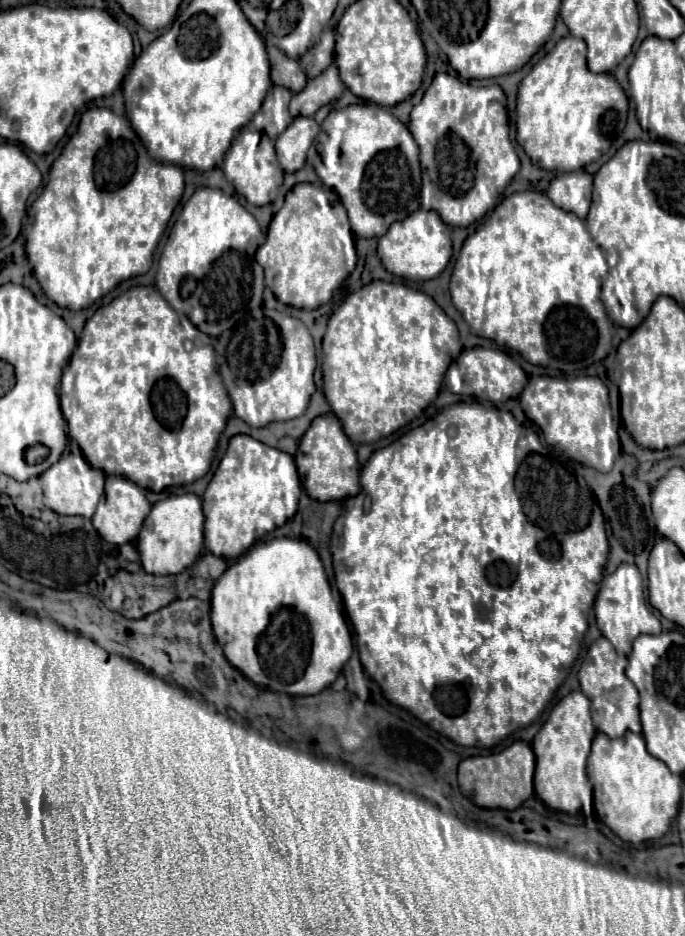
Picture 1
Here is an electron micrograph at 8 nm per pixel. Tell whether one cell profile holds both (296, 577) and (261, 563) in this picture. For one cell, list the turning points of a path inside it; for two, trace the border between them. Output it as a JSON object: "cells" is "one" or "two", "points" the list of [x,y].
{"cells":"one","points":[[277,576]]}

